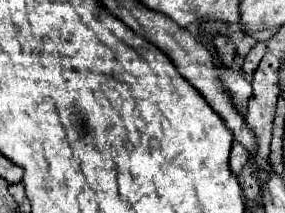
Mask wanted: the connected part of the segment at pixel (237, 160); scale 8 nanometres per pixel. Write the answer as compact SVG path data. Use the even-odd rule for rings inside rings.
M234 140L232 154L230 154L230 168L232 168L232 172L238 174L246 162L248 162L248 150L240 142Z

